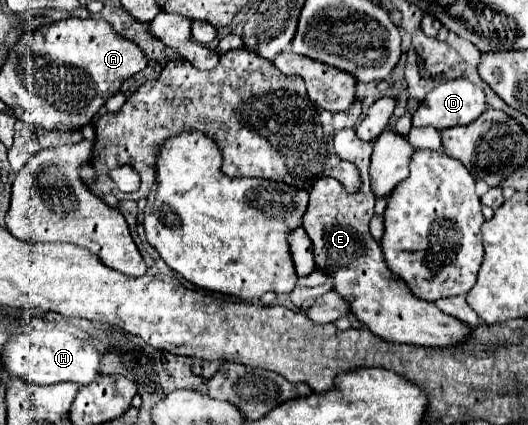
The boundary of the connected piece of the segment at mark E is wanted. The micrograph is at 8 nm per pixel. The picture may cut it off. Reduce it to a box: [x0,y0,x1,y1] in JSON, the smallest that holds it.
[302,129,470,345]

